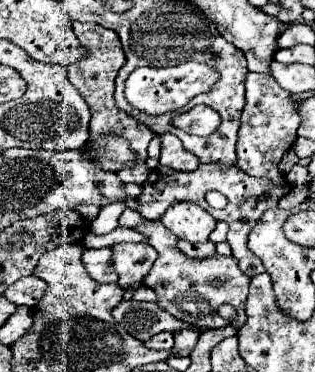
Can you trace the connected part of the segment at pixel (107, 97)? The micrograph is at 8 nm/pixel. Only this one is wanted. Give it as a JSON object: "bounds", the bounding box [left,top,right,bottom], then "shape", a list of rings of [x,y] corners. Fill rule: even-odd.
{"bounds":[67,22,155,184],"shape":[[[73,22],[73,30],[81,42],[87,42],[87,50],[89,50],[89,58],[83,58],[81,62],[75,62],[67,68],[69,68],[69,78],[71,78],[73,86],[83,94],[85,102],[91,108],[91,130],[89,130],[91,140],[97,138],[99,134],[123,134],[123,138],[127,138],[131,142],[133,152],[137,154],[137,162],[133,168],[119,170],[117,176],[121,178],[121,182],[143,184],[147,180],[147,176],[151,174],[151,168],[145,166],[145,160],[147,160],[147,144],[151,142],[151,138],[155,134],[145,124],[137,122],[135,118],[131,118],[123,110],[119,110],[115,104],[115,98],[113,98],[115,78],[119,74],[119,68],[125,64],[125,54],[121,50],[121,42],[119,42],[117,34],[113,34],[113,30],[105,30],[103,26]]]}

